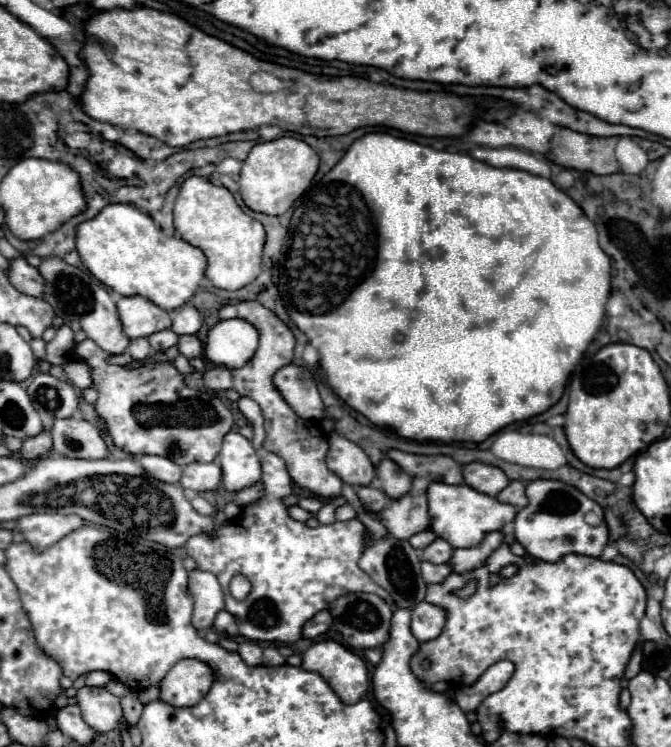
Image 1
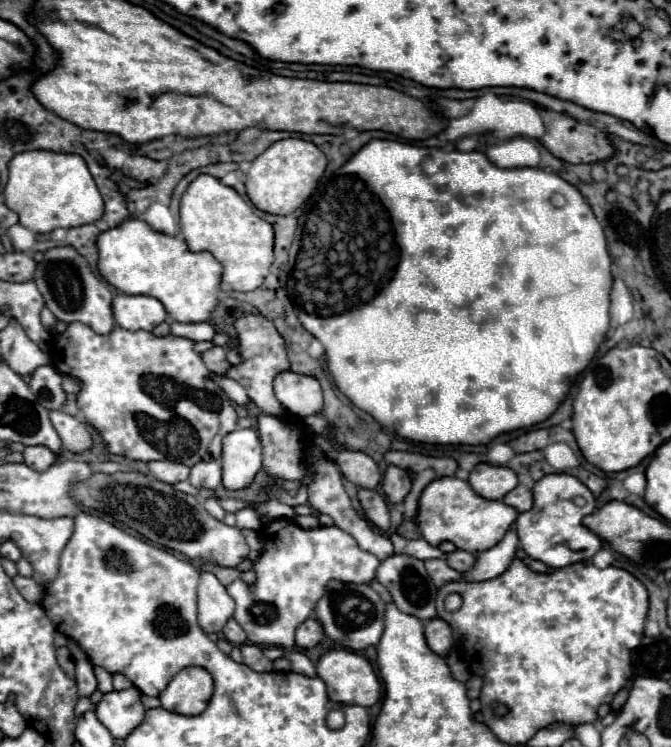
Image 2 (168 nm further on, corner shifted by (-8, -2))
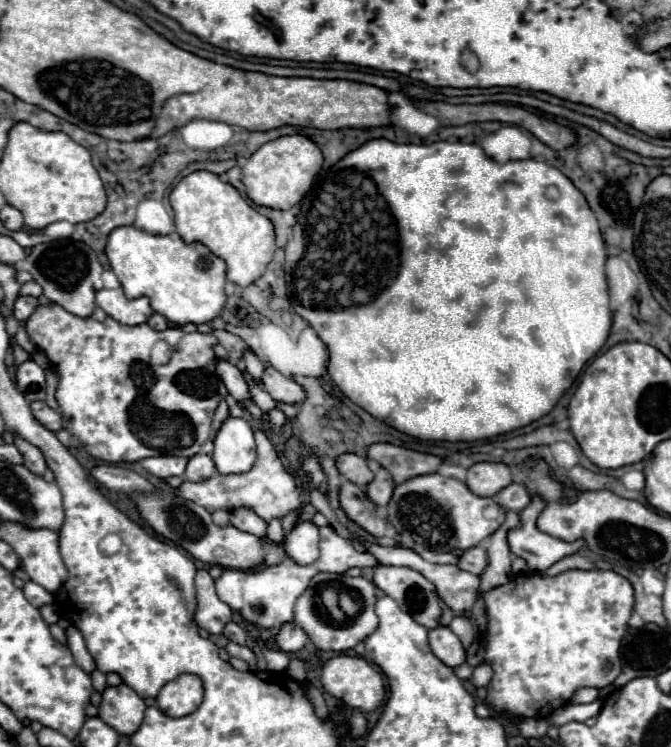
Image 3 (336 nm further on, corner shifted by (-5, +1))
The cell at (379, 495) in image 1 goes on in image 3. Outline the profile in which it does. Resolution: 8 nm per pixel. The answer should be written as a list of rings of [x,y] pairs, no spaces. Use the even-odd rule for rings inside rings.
[[[346,481],[340,485],[340,507],[346,513],[346,517],[350,521],[354,521],[356,525],[360,525],[366,533],[374,535],[374,537],[384,537],[386,535],[386,519],[378,517],[376,513],[376,505],[366,497],[364,489]]]

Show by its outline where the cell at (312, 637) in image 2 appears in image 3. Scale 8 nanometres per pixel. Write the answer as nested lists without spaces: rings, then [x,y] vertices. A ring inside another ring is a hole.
[[[286,623],[274,635],[274,641],[276,641],[280,651],[284,651],[284,653],[296,653],[296,651],[300,651],[304,647],[308,637],[306,637],[306,633],[302,633],[302,629],[298,629],[298,625]]]

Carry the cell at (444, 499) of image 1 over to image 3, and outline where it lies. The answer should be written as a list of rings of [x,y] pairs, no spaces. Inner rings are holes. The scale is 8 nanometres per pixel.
[[[438,473],[418,475],[396,485],[388,503],[388,521],[396,531],[410,531],[416,545],[430,551],[470,549],[504,523],[506,511],[490,497],[474,495],[464,483]]]

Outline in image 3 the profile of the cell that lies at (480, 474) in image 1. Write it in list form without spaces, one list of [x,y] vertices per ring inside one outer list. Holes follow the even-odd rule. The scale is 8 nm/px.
[[[476,463],[468,469],[468,489],[480,497],[494,497],[512,483],[510,467],[504,463]]]

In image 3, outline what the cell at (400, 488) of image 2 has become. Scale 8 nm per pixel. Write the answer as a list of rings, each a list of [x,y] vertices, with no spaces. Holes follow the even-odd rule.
[[[378,469],[376,479],[372,479],[372,481],[366,485],[366,497],[368,497],[374,505],[378,505],[378,507],[388,505],[392,491],[394,491],[394,481],[392,481],[392,477],[390,477],[390,473],[388,473],[386,469]]]

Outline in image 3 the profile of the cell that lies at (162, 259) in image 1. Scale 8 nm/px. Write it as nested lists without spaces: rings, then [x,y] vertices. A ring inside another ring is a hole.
[[[130,225],[110,233],[106,255],[126,297],[148,297],[154,311],[174,325],[210,323],[226,305],[226,263],[202,243],[184,243],[178,233],[152,235]]]

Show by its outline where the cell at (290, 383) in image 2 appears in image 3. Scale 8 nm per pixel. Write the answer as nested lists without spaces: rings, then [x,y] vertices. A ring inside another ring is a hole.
[[[270,367],[264,371],[262,385],[274,397],[274,401],[294,405],[294,403],[302,401],[302,397],[306,397],[306,393],[302,393],[302,387],[294,379],[282,377],[276,369],[270,369]]]

